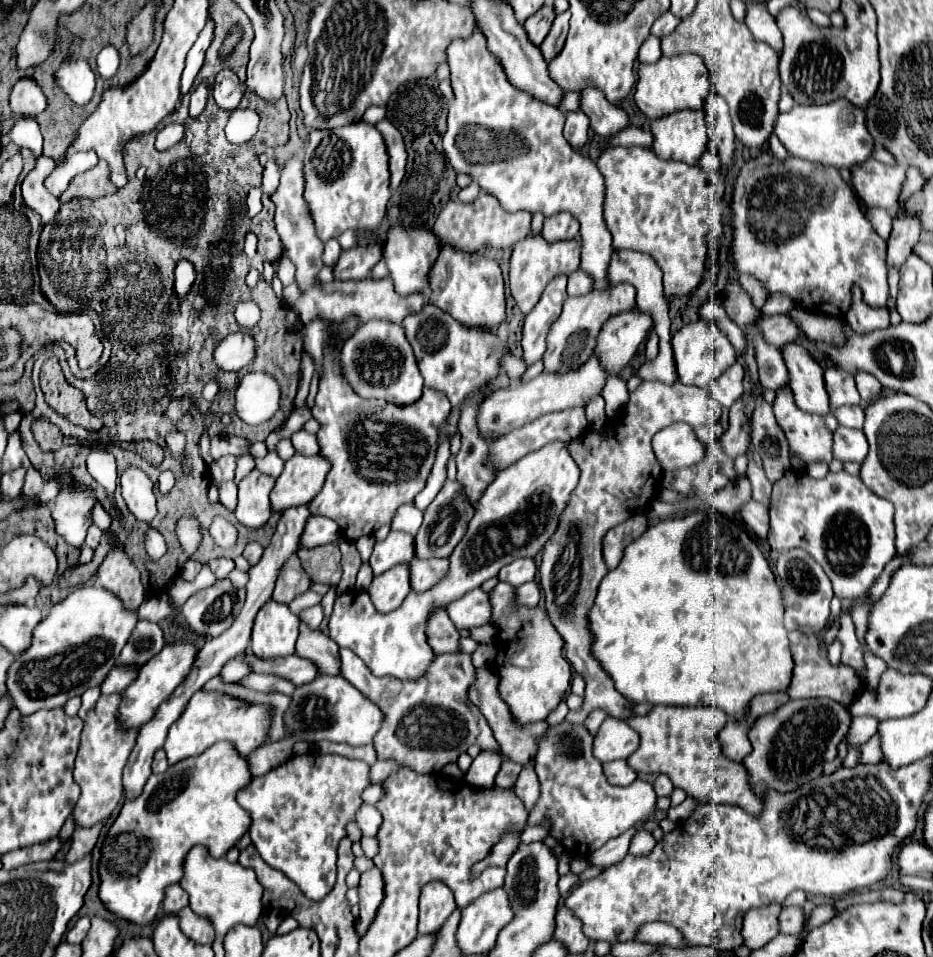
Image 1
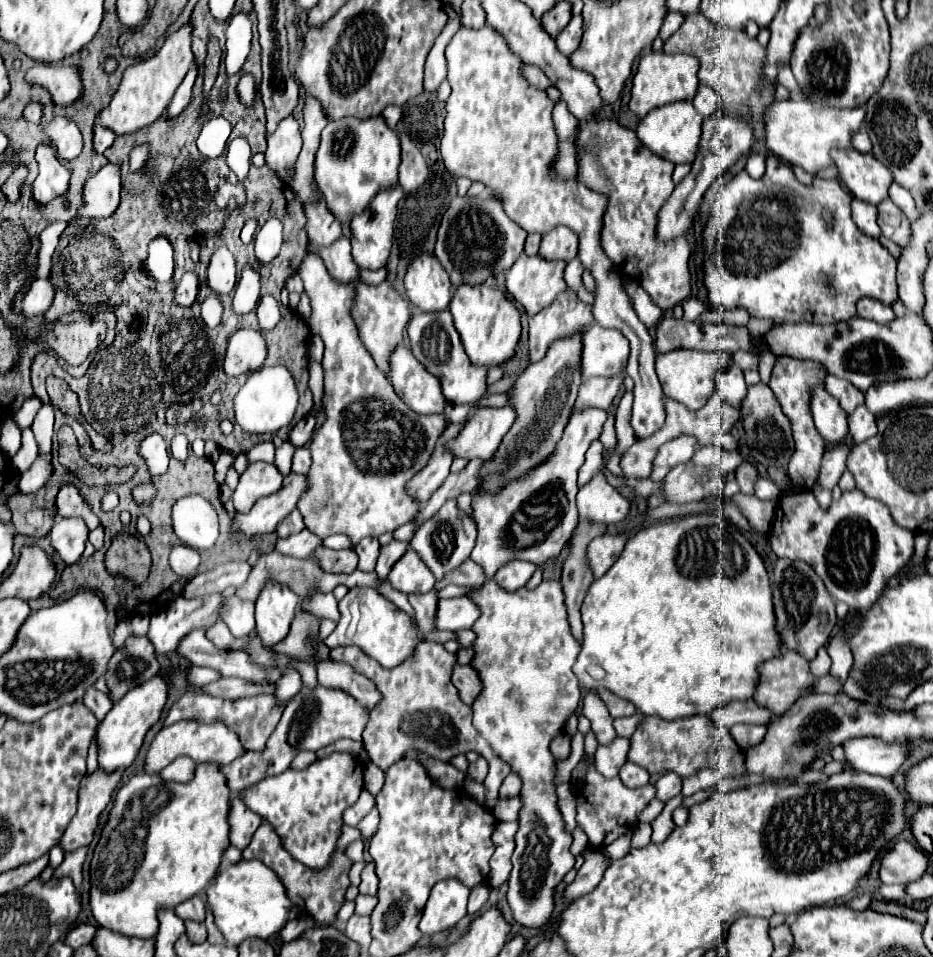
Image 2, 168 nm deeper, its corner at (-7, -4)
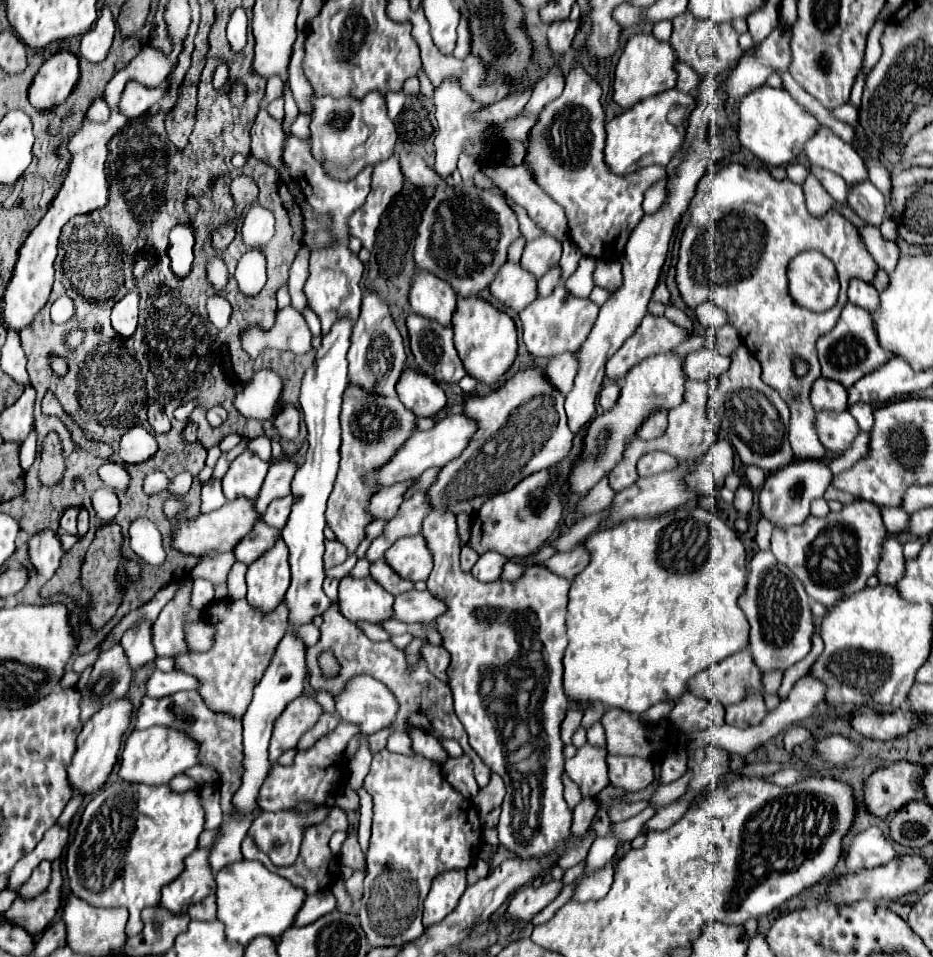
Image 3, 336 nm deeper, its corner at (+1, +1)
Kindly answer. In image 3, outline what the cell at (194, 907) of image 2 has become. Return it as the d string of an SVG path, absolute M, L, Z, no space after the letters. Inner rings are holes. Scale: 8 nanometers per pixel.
M211 895L211 897L189 907L189 917L195 921L215 921L215 913L217 913L215 895Z

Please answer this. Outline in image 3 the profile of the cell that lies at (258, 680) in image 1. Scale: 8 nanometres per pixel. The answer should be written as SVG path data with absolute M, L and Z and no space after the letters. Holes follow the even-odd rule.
M155 671L147 683L147 695L157 699L179 691L197 691L197 689L199 689L199 679L193 679L191 675L181 671L171 671L171 673Z

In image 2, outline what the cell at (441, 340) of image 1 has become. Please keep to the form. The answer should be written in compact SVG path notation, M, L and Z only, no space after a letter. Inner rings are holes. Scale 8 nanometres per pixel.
M415 312L409 326L407 334L411 338L411 350L413 356L433 374L439 378L443 394L447 402L451 404L467 404L475 402L481 398L487 390L485 378L487 378L487 368L475 368L469 364L469 356L463 350L463 344L459 340L459 334L453 326L453 318L449 312Z

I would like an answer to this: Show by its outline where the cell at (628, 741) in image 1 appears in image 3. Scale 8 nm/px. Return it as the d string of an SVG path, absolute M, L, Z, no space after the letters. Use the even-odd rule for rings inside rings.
M585 743L573 759L565 763L567 775L579 785L583 797L595 797L607 787L607 749Z

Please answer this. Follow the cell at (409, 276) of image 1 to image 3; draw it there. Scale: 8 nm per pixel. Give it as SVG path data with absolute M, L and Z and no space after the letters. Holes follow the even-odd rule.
M417 271L411 283L409 303L417 315L439 321L441 325L451 325L457 293L449 283L431 275L429 271Z

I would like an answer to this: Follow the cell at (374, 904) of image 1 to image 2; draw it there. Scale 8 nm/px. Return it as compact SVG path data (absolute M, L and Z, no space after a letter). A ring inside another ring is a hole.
M367 862L363 872L361 872L361 884L359 884L359 892L361 894L377 894L377 876L375 876L375 864L373 862Z

